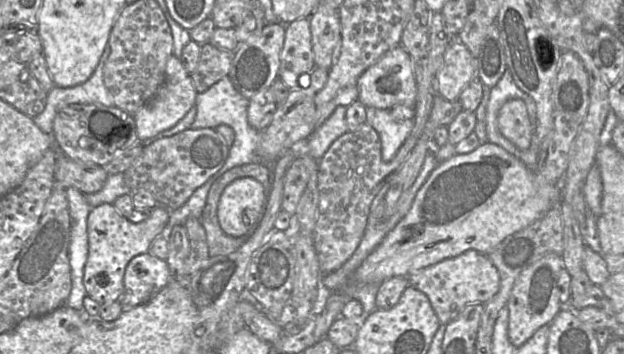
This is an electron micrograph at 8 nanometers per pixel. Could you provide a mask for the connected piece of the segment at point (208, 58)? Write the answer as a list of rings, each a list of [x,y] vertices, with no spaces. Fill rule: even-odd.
[[[210,43],[201,44],[198,65],[191,78],[198,93],[228,76],[233,59],[233,51],[218,49]]]

